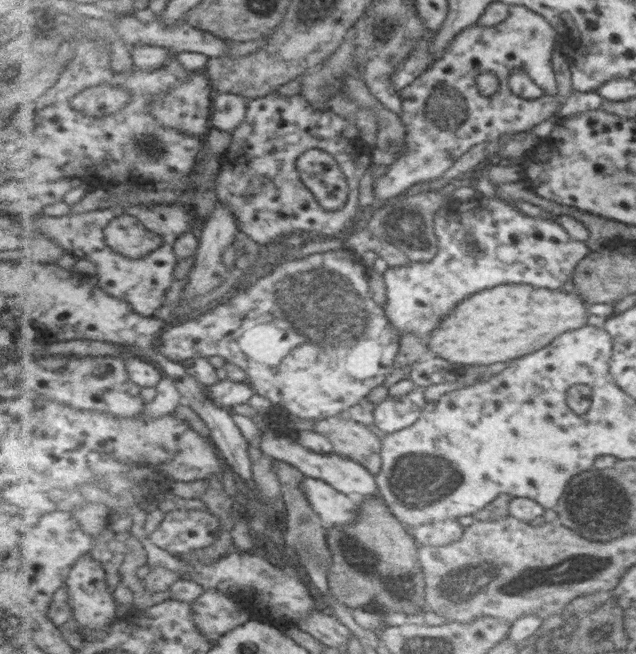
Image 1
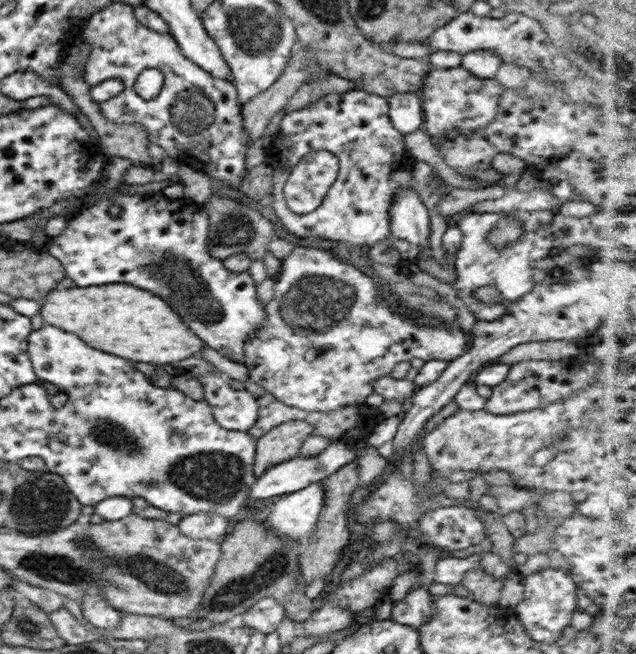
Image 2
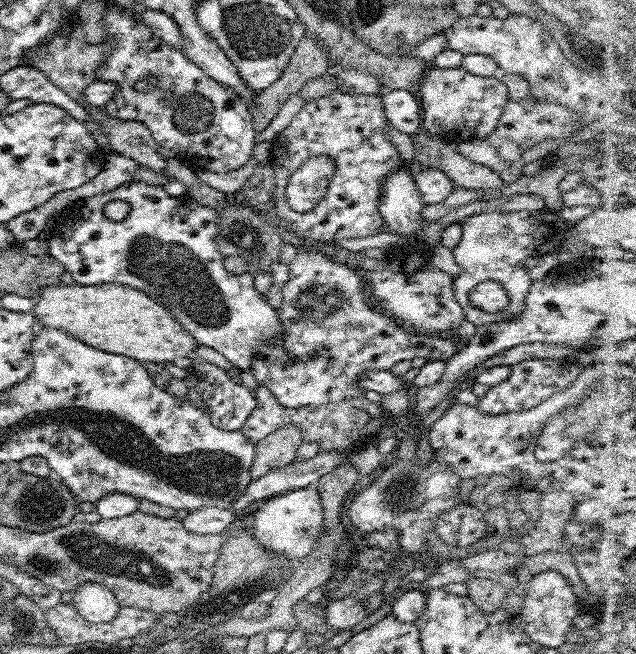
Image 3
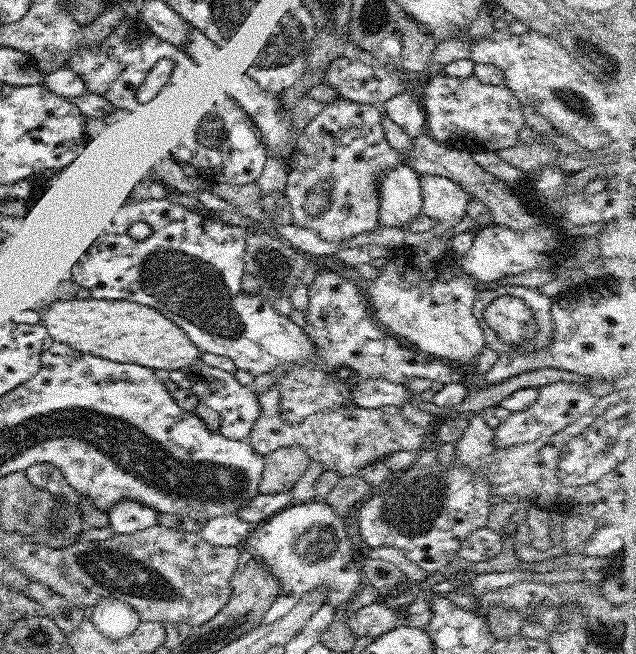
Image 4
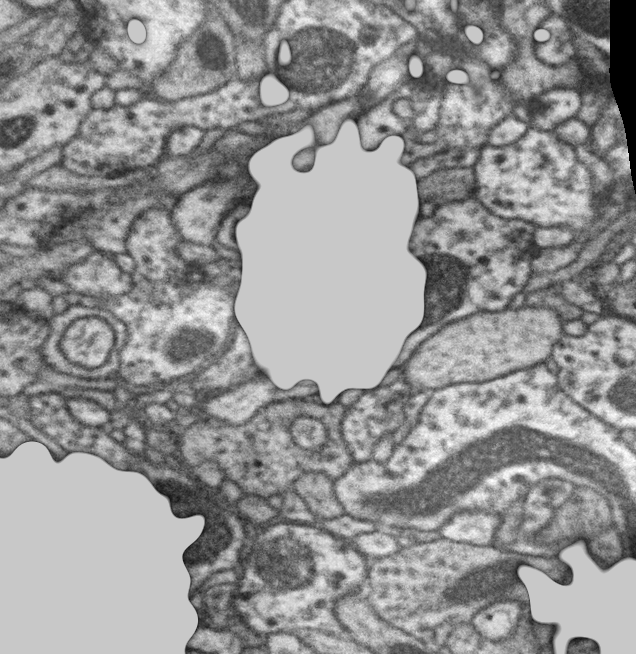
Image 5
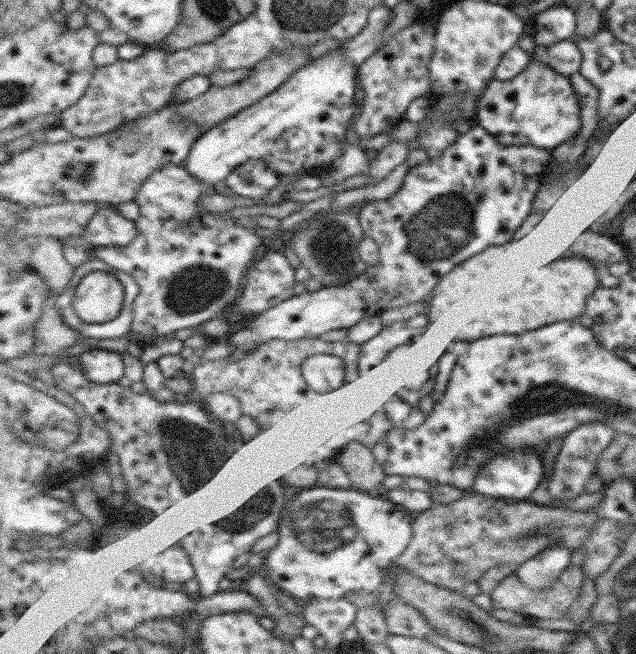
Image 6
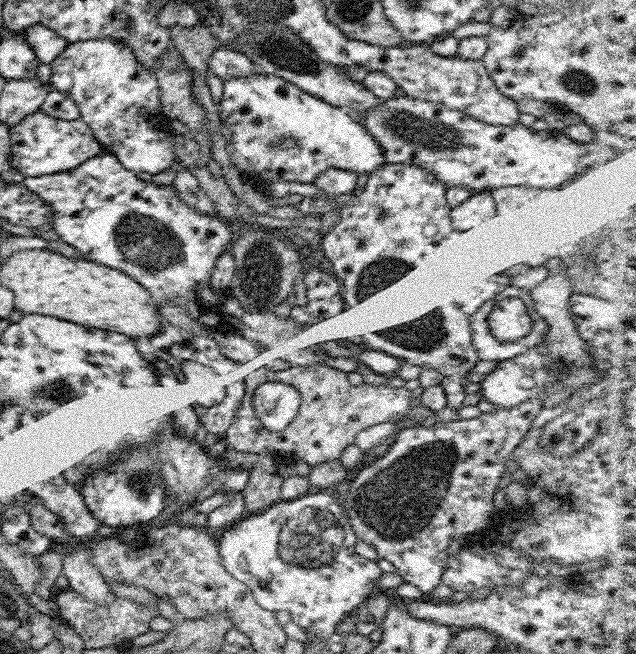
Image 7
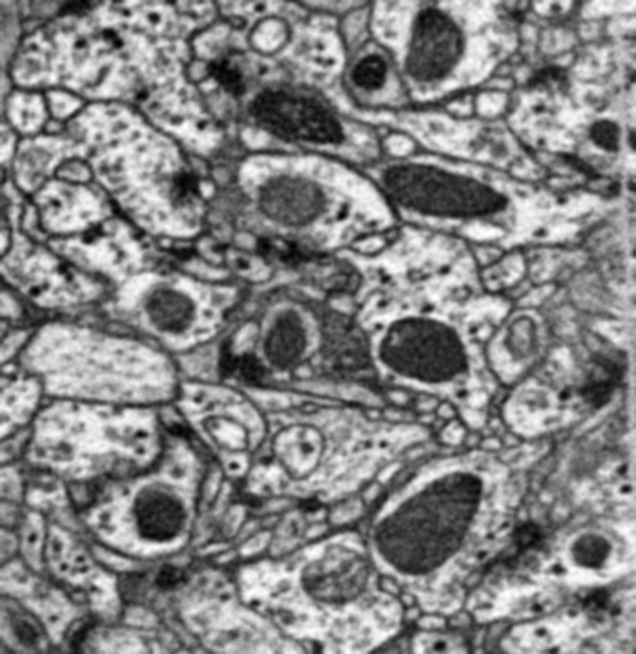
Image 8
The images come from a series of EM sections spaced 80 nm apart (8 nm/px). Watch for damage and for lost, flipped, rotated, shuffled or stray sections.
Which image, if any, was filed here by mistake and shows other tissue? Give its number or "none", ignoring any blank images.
none

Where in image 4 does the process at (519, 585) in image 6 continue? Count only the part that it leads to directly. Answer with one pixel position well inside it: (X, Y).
(91, 649)

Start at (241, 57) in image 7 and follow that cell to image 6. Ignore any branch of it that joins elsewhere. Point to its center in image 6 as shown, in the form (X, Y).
(356, 50)

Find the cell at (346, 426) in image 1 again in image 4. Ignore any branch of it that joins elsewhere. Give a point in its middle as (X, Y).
(284, 467)

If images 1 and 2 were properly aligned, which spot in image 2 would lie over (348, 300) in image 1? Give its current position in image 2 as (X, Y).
(287, 300)

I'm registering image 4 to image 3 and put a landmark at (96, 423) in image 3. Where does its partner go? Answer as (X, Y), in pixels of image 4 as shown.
(103, 430)

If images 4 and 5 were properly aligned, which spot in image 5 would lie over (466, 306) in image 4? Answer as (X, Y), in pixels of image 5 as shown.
(133, 327)

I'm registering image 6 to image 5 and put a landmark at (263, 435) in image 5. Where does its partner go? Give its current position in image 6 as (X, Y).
(273, 372)

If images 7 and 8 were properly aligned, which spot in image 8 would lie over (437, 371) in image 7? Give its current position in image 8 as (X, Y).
(454, 402)

